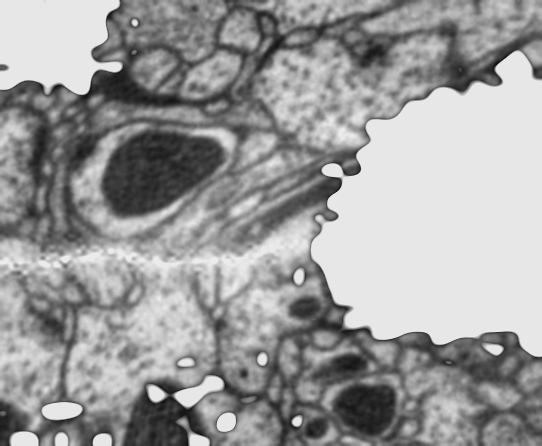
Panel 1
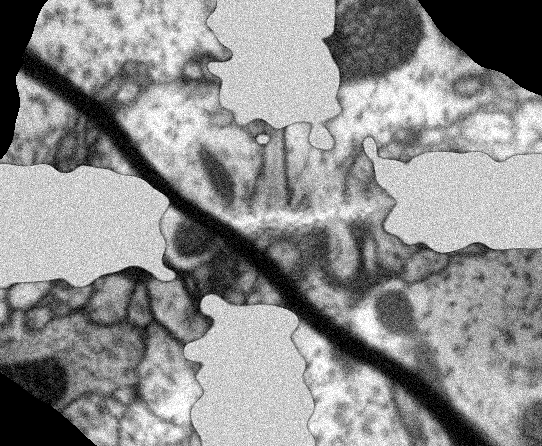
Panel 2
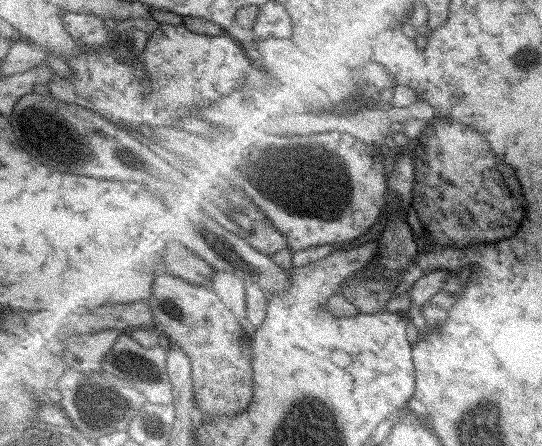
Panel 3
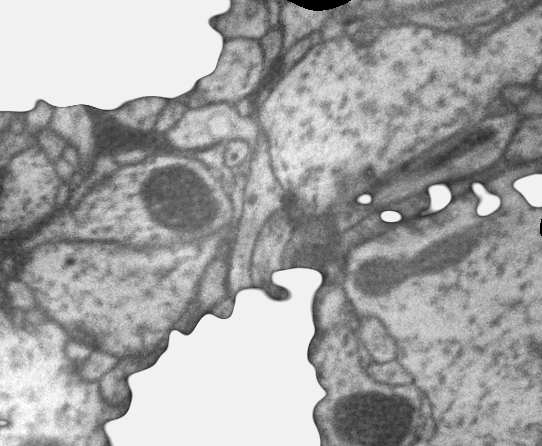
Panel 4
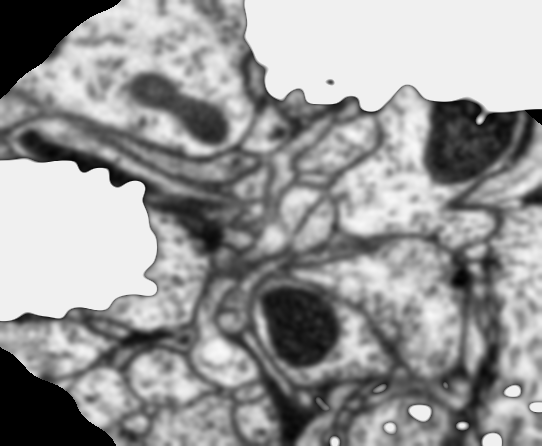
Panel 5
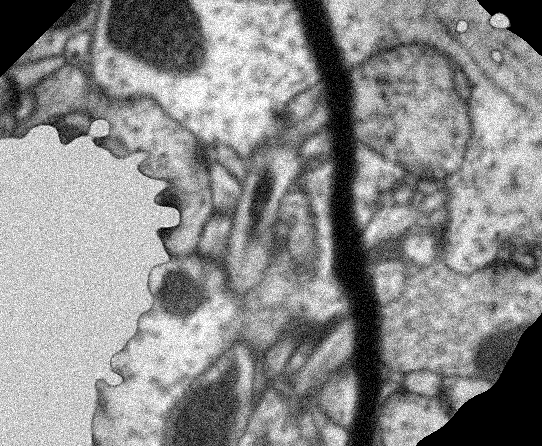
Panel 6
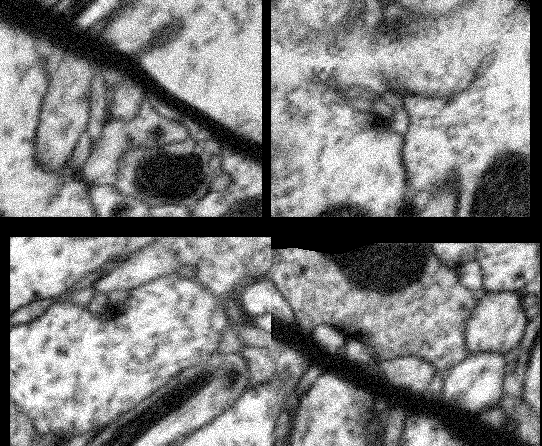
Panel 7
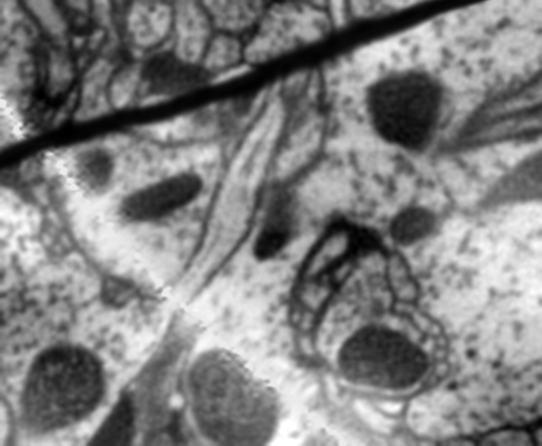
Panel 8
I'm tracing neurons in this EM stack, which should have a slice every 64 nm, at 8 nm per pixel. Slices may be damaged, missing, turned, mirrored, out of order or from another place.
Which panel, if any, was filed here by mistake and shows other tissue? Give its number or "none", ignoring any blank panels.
none

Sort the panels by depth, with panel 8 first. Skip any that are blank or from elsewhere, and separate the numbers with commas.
8, 2, 4, 5, 7, 1, 3, 6

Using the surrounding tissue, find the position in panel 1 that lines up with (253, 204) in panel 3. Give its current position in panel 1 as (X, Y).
(201, 197)

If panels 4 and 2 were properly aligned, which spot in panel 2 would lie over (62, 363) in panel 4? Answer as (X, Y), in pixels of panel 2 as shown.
(182, 56)

